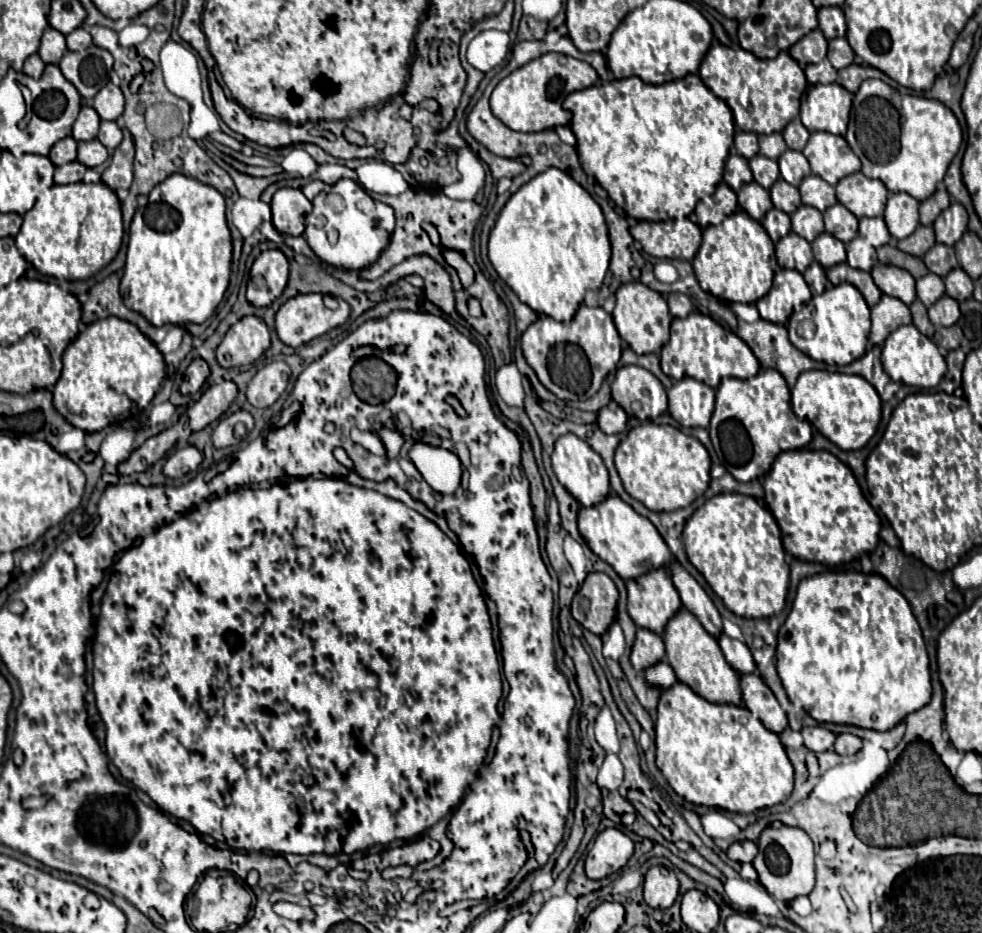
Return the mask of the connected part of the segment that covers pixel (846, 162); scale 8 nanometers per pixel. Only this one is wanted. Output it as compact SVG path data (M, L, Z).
M816 131L810 135L810 141L802 153L808 159L812 173L830 185L836 185L842 177L860 171L860 159L840 135Z

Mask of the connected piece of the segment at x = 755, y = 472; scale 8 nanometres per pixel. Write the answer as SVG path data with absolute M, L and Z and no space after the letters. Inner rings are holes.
M760 371L756 377L742 381L742 379L722 379L720 387L716 389L716 409L710 419L710 439L718 455L724 457L724 467L734 479L740 481L752 481L758 477L764 477L776 455L780 451L790 451L790 449L804 449L810 439L812 439L812 425L804 419L796 419L792 409L790 409L790 389L784 383L784 377L778 371Z

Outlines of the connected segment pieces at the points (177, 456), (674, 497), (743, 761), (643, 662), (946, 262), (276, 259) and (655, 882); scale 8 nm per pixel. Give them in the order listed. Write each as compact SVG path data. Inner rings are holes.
M190 445L168 457L168 461L164 463L164 475L172 479L180 479L186 473L196 471L200 463L202 463L202 453Z
M670 425L634 427L618 445L614 463L628 495L656 513L688 507L710 483L710 455L704 445Z
M674 683L660 697L656 721L656 765L682 799L694 805L726 809L730 813L744 815L788 799L794 781L792 763L776 733L768 731L748 709L710 703L684 683Z
M638 629L636 641L630 653L630 661L638 673L644 673L644 667L652 667L652 663L660 663L664 659L664 641L660 635L648 631L648 629Z
M936 243L936 245L924 255L924 263L926 263L926 267L928 267L932 273L936 273L936 275L940 275L940 277L946 277L946 275L958 265L954 249L948 247L948 245L942 245L942 243Z
M278 249L264 251L252 265L246 297L254 307L268 307L278 299L288 281L288 259Z
M653 866L644 875L644 901L652 909L668 909L678 897L678 879L673 870Z

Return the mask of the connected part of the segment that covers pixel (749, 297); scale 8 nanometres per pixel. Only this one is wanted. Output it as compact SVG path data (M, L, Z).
M744 211L728 215L719 225L702 228L702 243L692 267L700 287L720 301L728 303L756 303L772 287L775 273L779 269L774 255L774 243L770 241L764 227L748 217Z

